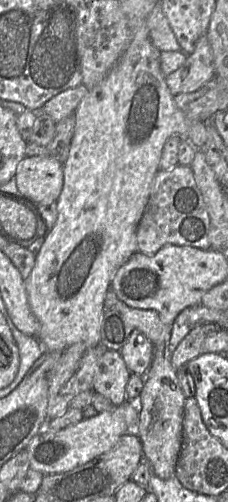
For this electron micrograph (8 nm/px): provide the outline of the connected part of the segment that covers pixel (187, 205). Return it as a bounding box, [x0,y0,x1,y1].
[137,164,210,256]

